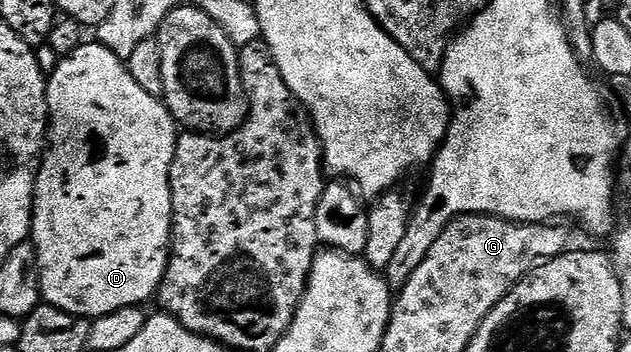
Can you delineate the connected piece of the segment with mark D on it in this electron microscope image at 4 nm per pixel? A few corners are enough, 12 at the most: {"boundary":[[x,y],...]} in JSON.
{"boundary":[[82,43],[47,77],[41,296],[144,306],[179,126]]}

